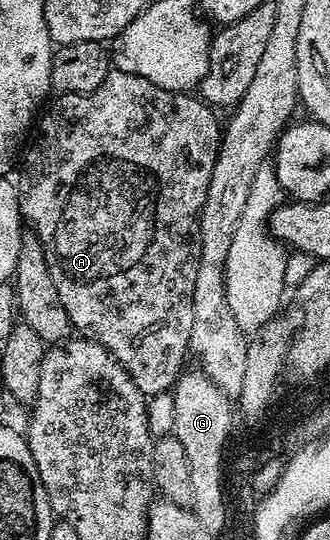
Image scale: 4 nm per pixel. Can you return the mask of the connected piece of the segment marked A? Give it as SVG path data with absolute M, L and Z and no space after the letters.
M109 69L106 80L102 80L94 92L60 94L57 102L39 115L38 125L22 154L24 186L22 182L20 212L27 225L29 222L33 226L29 227L42 244L50 276L54 276L54 284L58 288L58 300L62 300L62 308L66 308L70 316L73 331L91 338L99 346L105 346L124 365L146 396L166 393L175 387L185 369L184 357L189 357L190 336L194 332L194 280L200 261L200 213L206 204L206 192L214 172L216 151L222 137L222 122L216 119L217 111L213 107L199 97L192 96L188 92L158 88L158 84L130 72Z

